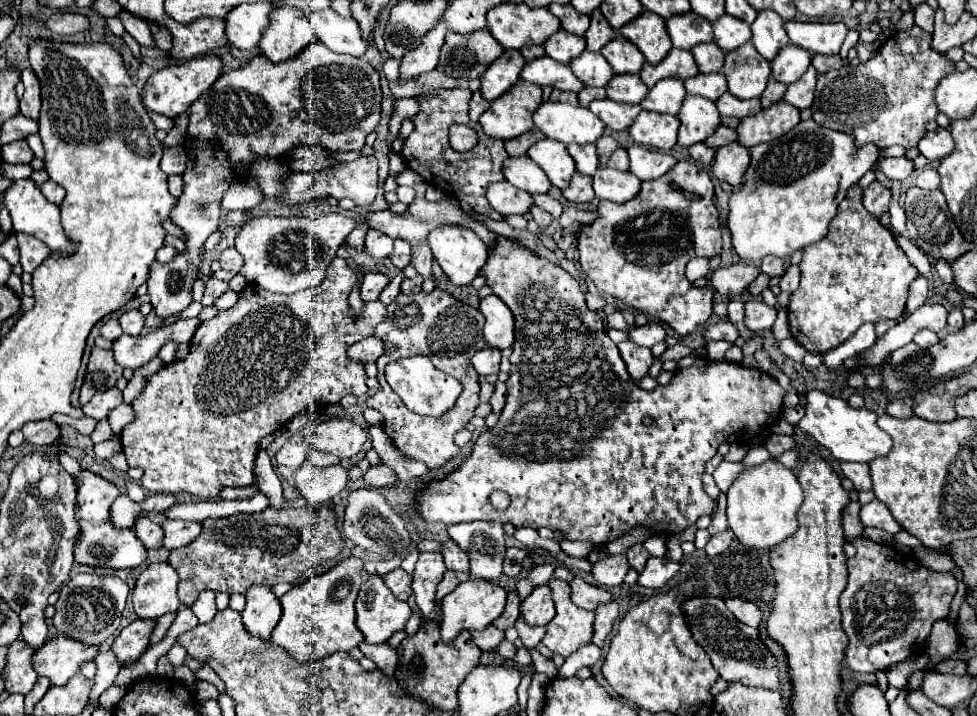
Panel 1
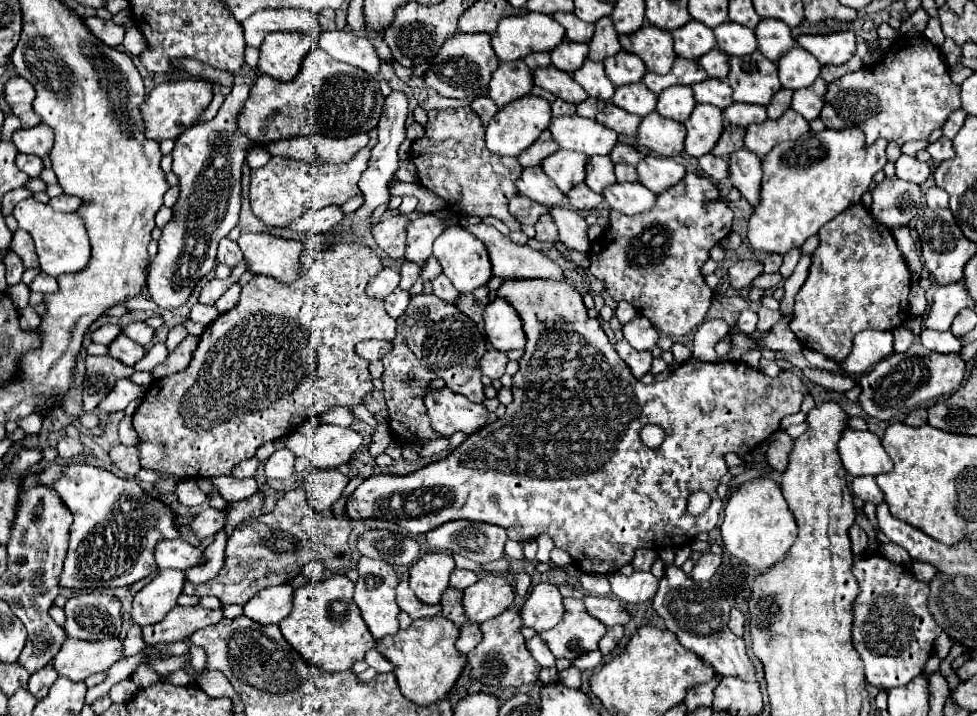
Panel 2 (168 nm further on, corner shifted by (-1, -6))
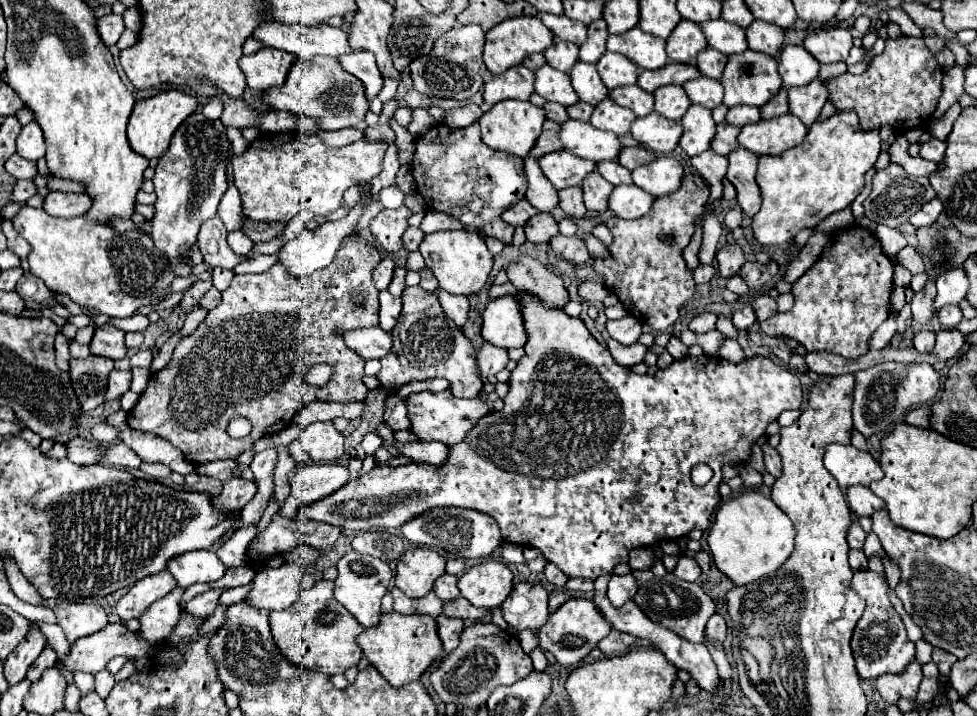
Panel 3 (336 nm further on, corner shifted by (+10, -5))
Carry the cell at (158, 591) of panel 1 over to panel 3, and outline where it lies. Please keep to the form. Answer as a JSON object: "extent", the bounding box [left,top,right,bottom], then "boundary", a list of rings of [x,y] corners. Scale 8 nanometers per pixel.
{"extent":[116,572,176,622],"boundary":[[[160,572],[156,576],[148,576],[136,582],[126,596],[122,596],[116,604],[118,616],[126,622],[138,618],[152,602],[164,598],[172,588],[176,588],[176,580],[172,580],[170,572]]]}

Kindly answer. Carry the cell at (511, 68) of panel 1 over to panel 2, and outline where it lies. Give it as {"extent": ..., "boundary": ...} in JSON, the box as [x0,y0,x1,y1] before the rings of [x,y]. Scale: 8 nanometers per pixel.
{"extent":[489,59,533,107],"boundary":[[[523,59],[507,61],[507,63],[499,63],[497,71],[491,75],[489,97],[495,101],[497,107],[503,107],[503,105],[527,95],[531,91],[531,87],[533,87],[531,71],[523,63]]]}

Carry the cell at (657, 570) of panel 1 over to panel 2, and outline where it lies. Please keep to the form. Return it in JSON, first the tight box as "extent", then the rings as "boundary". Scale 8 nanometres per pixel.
{"extent":[607,571,659,603],"boundary":[[[621,571],[607,575],[611,583],[611,591],[615,597],[627,603],[643,603],[655,597],[659,579],[653,573],[633,573],[631,577],[625,577]]]}

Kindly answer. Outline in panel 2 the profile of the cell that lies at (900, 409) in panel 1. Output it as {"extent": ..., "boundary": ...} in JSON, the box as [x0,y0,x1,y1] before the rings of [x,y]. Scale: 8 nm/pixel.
{"extent":[905,407,927,427],"boundary":[[[919,407],[919,409],[911,411],[911,413],[907,415],[905,423],[911,425],[911,427],[921,427],[923,423],[927,423],[927,411],[925,411],[925,407]]]}

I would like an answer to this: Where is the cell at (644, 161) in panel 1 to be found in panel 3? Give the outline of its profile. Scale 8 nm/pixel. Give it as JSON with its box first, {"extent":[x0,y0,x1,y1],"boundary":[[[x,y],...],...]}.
{"extent":[632,156,684,198],"boundary":[[[660,156],[658,160],[632,170],[634,184],[654,198],[678,190],[682,184],[682,176],[684,168],[672,156]]]}

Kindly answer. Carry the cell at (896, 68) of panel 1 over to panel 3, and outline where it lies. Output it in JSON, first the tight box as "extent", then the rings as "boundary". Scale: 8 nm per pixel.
{"extent":[828,36,944,130],"boundary":[[[900,36],[896,40],[888,38],[884,52],[876,56],[862,74],[854,76],[846,72],[832,78],[828,92],[830,102],[838,110],[852,108],[858,112],[864,130],[880,128],[884,124],[898,124],[900,130],[910,130],[924,126],[924,122],[932,118],[932,112],[936,110],[938,98],[942,94],[942,78],[944,70],[936,62],[934,52],[926,48],[924,38]]]}

